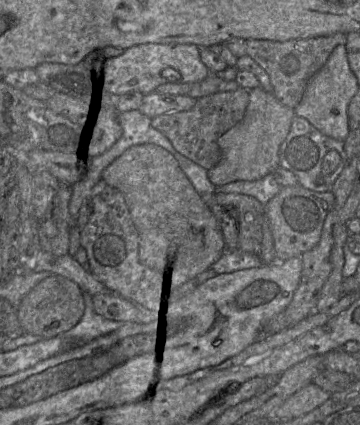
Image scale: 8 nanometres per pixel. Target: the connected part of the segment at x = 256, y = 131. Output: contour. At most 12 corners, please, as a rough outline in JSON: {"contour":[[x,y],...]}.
{"contour":[[261,87],[218,138],[216,186],[273,173],[294,110]]}

